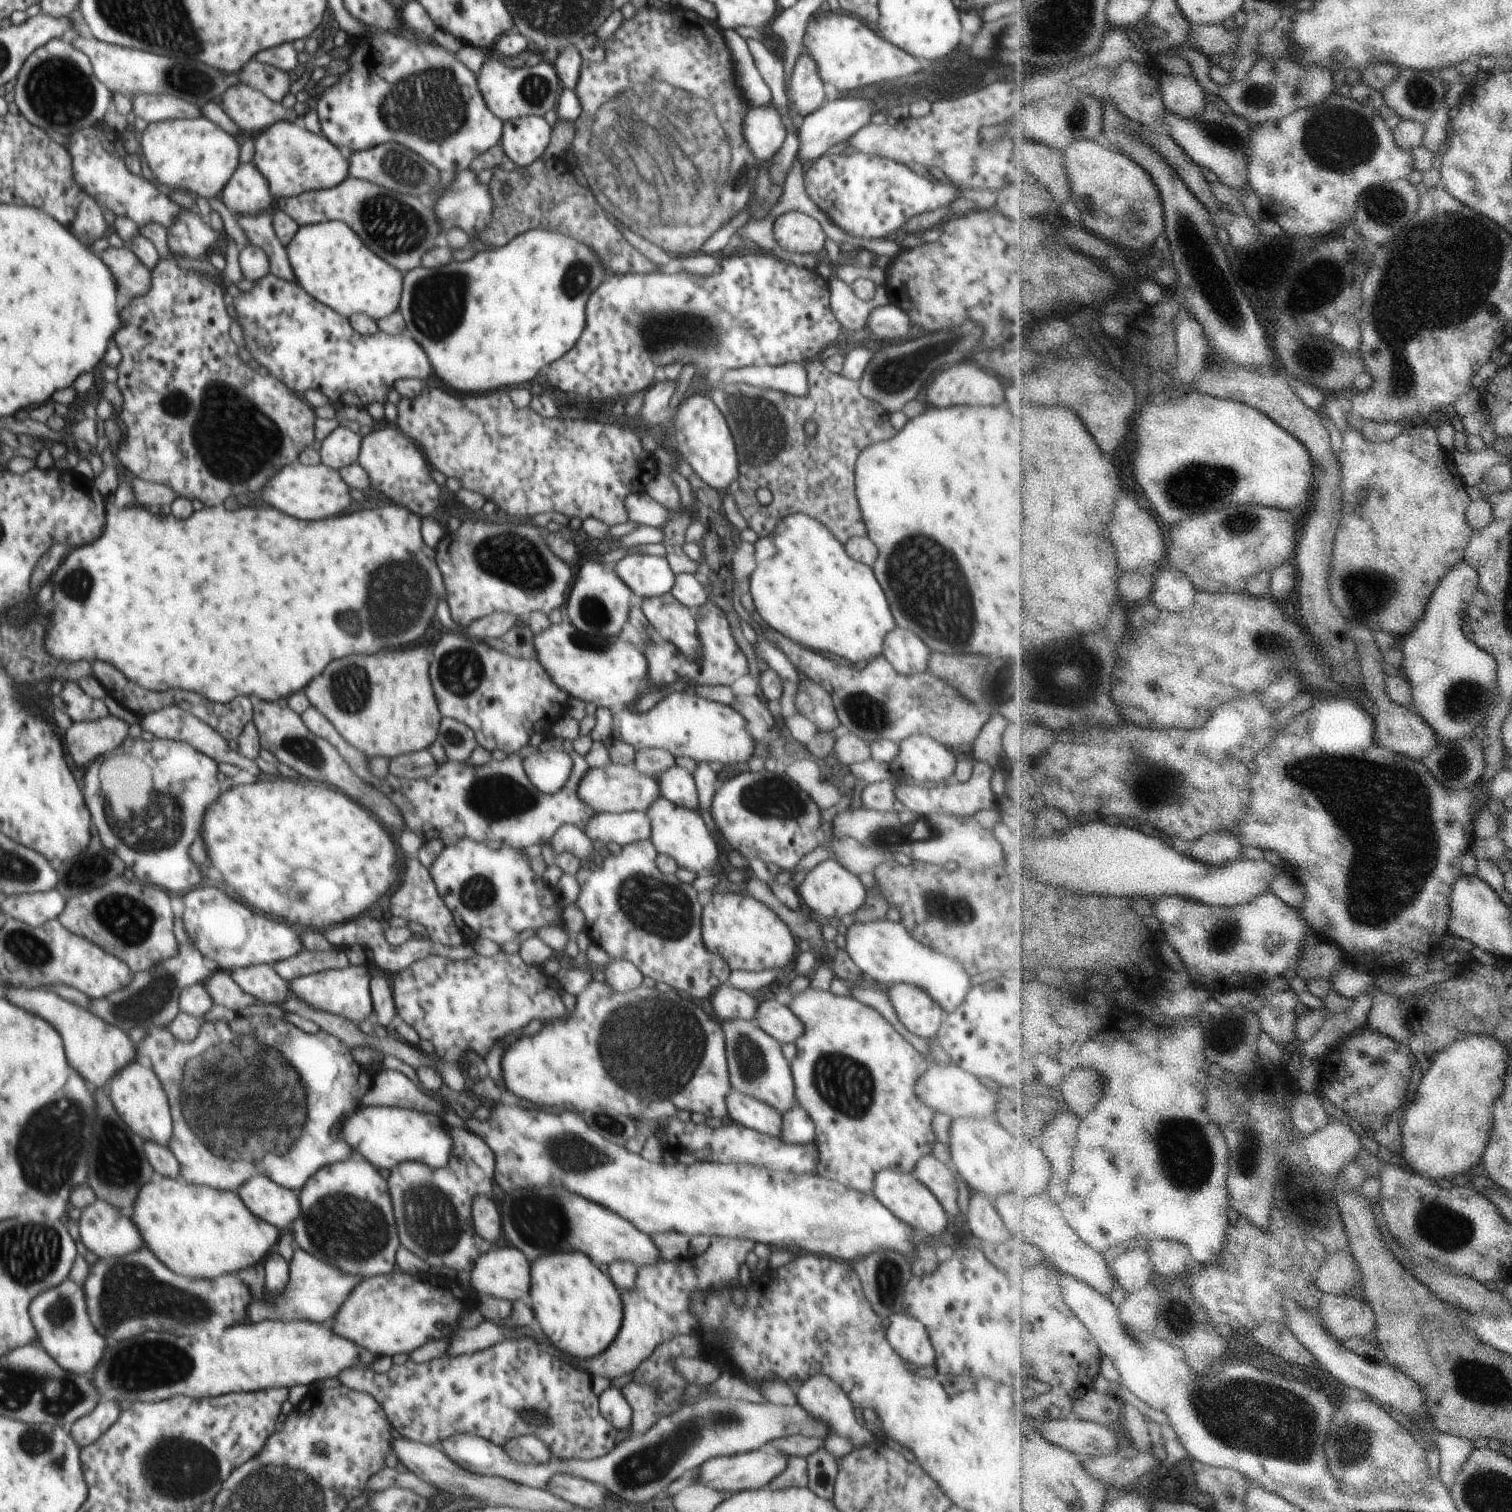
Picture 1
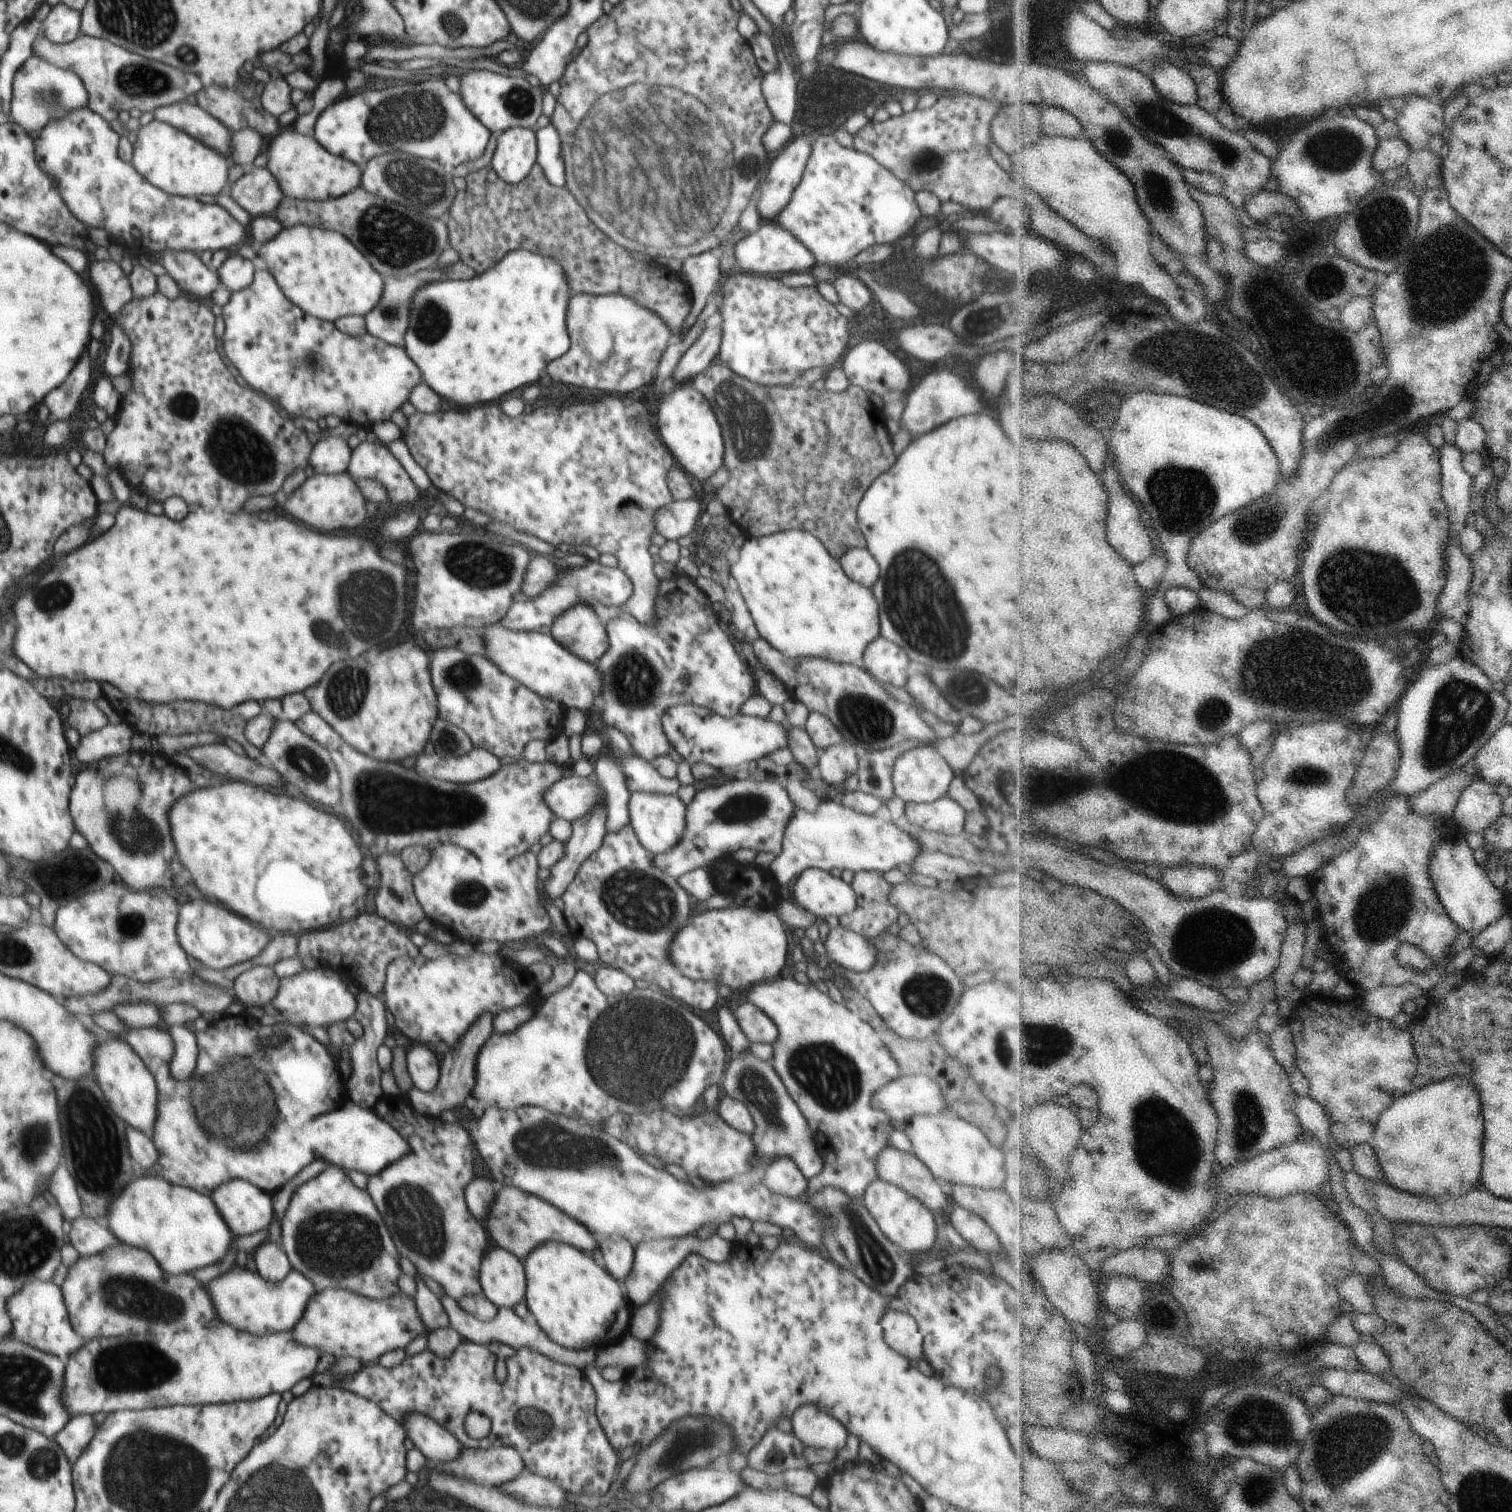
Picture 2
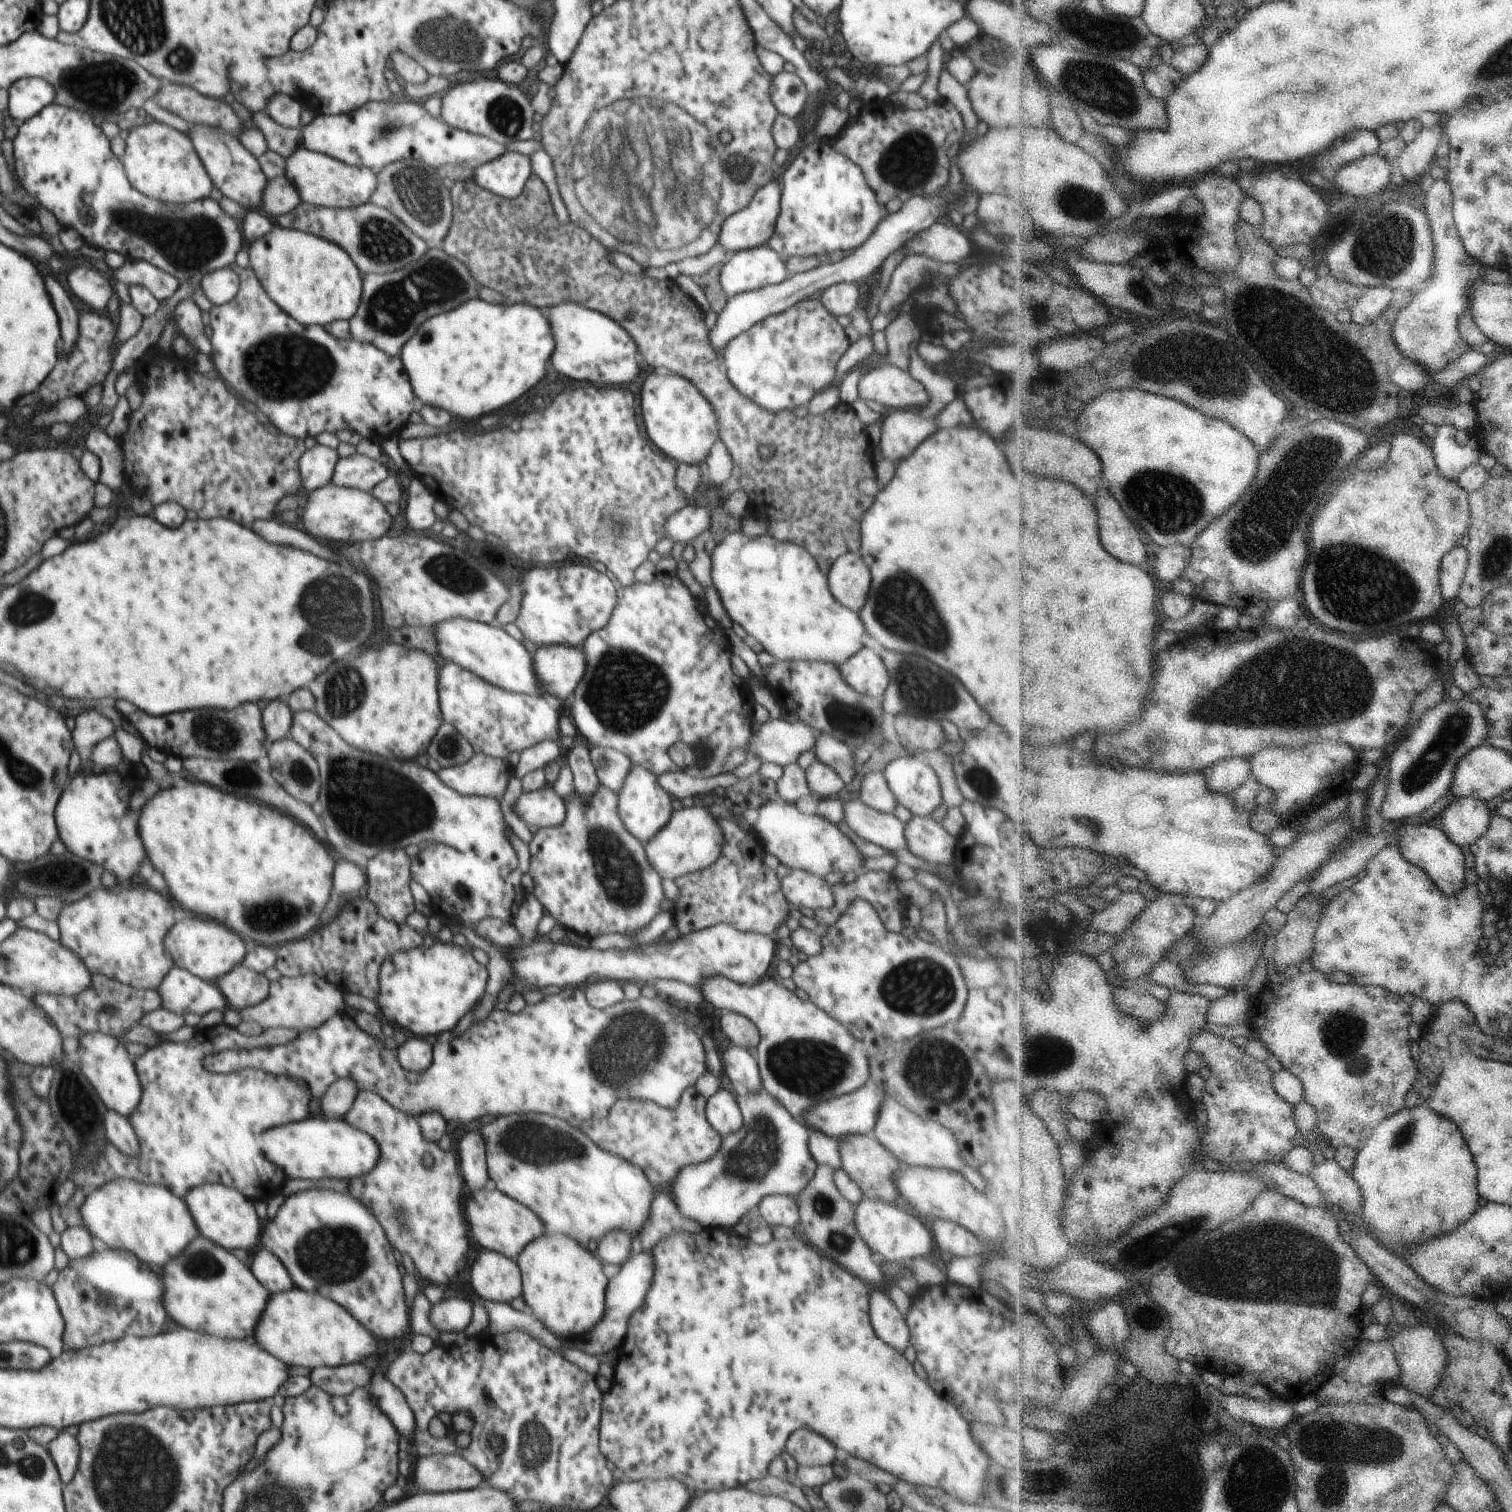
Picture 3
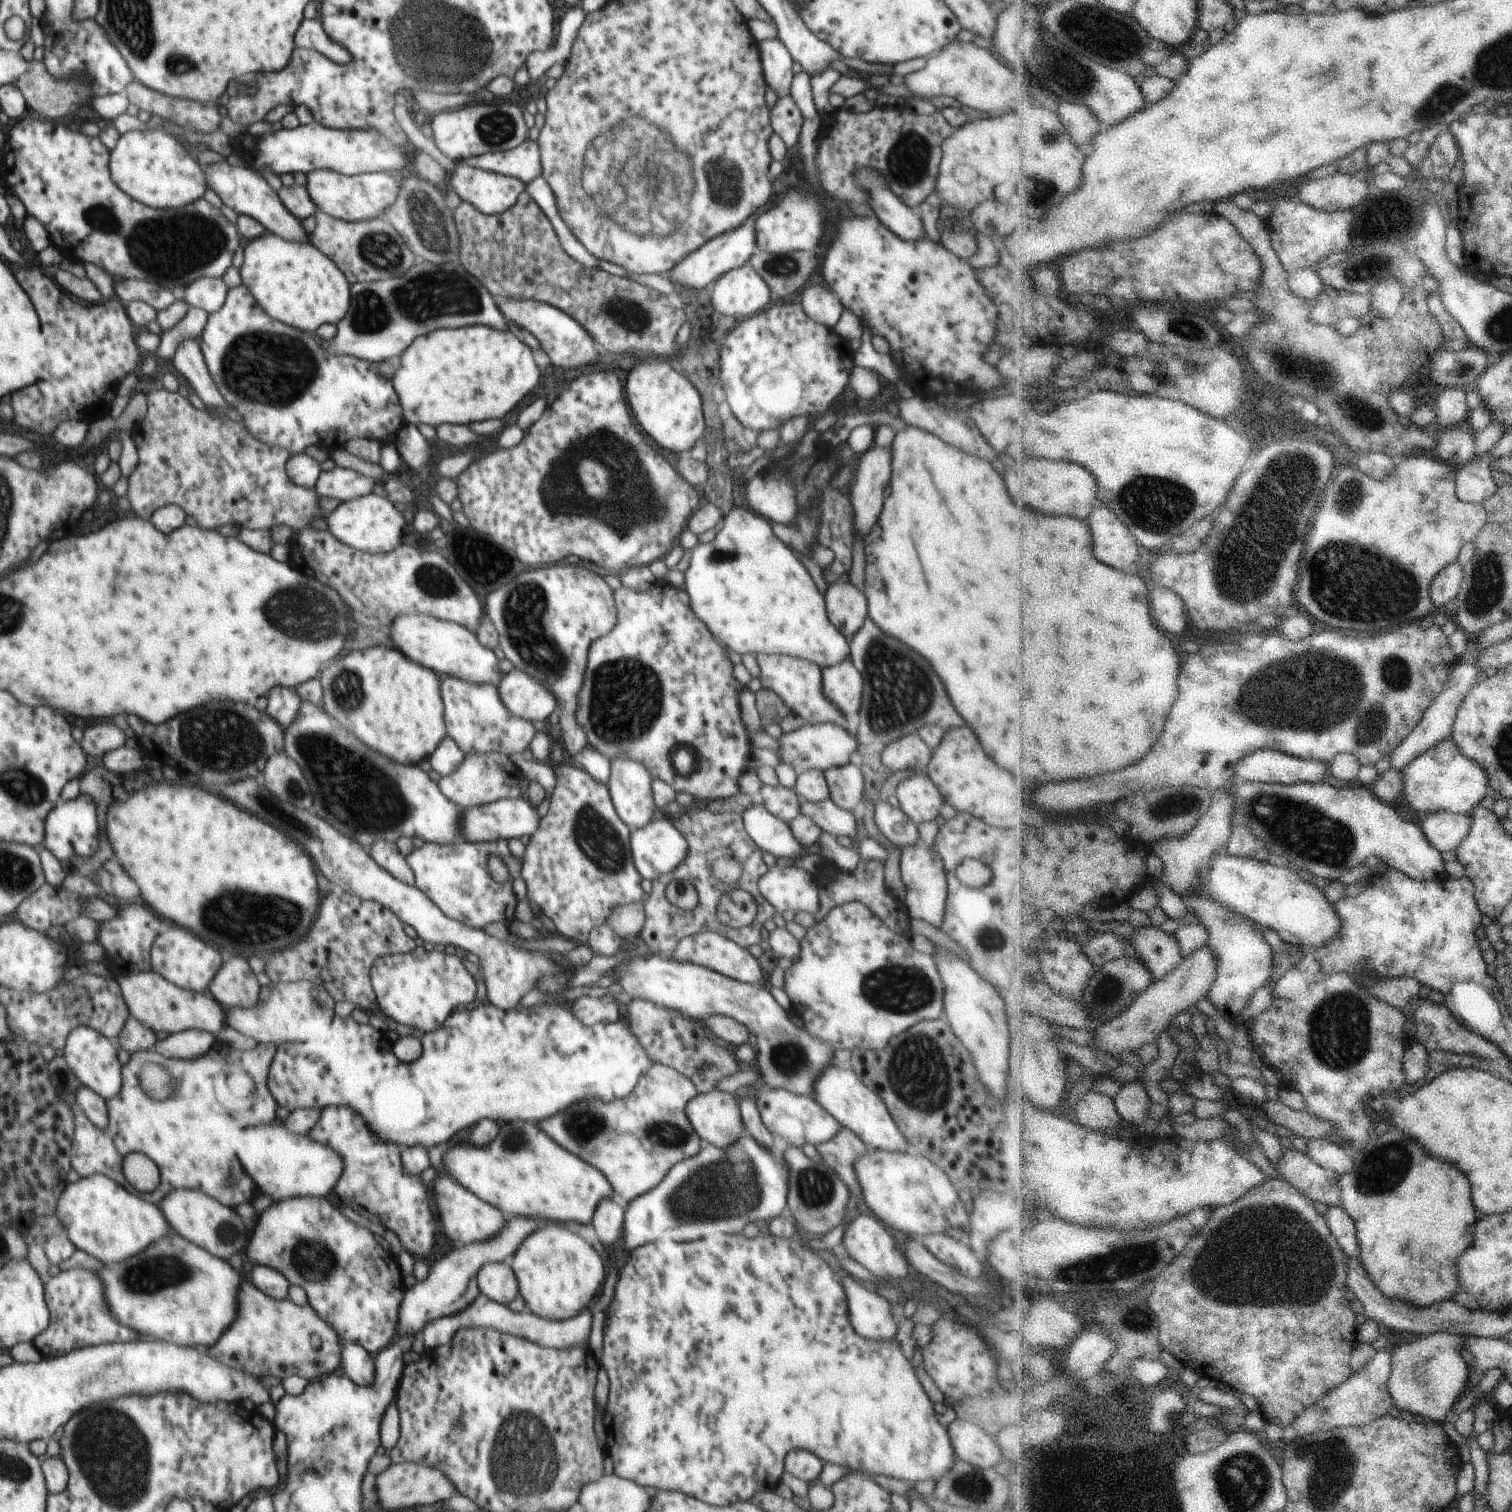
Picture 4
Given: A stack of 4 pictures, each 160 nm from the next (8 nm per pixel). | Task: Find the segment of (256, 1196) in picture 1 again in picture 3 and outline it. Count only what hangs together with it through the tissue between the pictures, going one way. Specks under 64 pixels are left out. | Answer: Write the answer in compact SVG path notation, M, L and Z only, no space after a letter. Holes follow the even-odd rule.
M204 1184L190 1189L183 1197L197 1232L227 1251L254 1248L260 1242L260 1220L252 1200L222 1184Z

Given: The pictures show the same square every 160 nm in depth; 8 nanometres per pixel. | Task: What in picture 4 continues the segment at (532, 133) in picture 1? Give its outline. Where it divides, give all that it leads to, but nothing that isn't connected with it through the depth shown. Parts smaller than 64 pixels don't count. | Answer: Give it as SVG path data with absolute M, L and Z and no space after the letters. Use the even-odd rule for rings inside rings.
M457 162L446 182L461 201L470 202L487 216L507 212L516 205L526 188L526 184L518 178Z

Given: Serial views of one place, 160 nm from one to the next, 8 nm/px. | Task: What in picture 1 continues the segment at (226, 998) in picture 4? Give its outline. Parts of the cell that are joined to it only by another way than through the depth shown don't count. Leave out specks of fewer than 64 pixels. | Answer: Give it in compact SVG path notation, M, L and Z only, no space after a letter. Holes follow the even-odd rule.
M251 965L230 972L231 978L260 1002L281 1005L290 996L289 984L276 972L274 965Z

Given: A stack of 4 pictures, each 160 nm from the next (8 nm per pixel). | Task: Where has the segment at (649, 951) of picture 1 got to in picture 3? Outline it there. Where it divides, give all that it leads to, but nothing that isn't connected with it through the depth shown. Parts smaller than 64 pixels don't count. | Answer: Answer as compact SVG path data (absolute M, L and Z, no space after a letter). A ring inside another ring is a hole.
M598 785L598 788L587 799L580 793L571 793L567 795L565 800L566 814L563 821L558 826L546 827L545 829L538 829L533 834L532 839L527 844L529 846L529 875L534 882L534 890L531 892L540 901L543 908L548 910L564 929L574 930L588 939L602 936L602 934L616 934L616 932L635 933L637 930L644 928L652 918L661 912L660 905L666 900L661 884L661 876L650 866L645 855L645 846L642 841L639 841L622 822L618 812L618 797L617 793L604 785Z

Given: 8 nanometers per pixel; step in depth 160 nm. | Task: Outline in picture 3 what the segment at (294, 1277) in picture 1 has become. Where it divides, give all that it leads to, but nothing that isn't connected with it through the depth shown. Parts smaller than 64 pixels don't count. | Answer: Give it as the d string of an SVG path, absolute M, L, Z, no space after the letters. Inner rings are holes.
M200 1235L186 1250L162 1265L162 1304L170 1320L202 1334L220 1338L246 1338L252 1334L260 1312L266 1306L268 1292L256 1282L254 1274L234 1254Z

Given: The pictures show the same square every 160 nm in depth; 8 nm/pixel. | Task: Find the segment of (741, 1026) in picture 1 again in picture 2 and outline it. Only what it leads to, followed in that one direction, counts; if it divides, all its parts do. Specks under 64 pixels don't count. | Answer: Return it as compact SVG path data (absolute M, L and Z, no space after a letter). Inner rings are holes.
M751 1050L742 1056L730 1057L720 1087L726 1096L742 1102L754 1116L756 1128L754 1128L751 1138L752 1142L756 1144L756 1160L754 1160L756 1167L769 1164L780 1156L786 1156L800 1168L800 1172L808 1181L816 1174L820 1174L822 1157L814 1145L813 1136L810 1136L810 1130L808 1130L800 1108L788 1094L784 1082L776 1074L771 1060L757 1057Z

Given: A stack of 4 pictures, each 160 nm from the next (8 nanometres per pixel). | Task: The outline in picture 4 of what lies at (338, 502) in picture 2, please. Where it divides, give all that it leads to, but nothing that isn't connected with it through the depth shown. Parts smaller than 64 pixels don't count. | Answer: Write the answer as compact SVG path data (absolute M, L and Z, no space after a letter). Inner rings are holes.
M368 494L339 504L325 517L328 532L351 548L371 554L391 552L401 546L402 537L410 530L402 513L384 495Z

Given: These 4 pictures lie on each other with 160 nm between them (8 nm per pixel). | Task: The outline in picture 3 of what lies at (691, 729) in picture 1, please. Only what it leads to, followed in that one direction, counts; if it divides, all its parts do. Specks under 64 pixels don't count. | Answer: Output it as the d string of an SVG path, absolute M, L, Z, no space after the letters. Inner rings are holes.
M770 719L762 724L756 734L751 734L747 745L750 757L754 754L764 763L776 763L780 766L794 766L797 758L814 750L817 744L816 730L802 721Z

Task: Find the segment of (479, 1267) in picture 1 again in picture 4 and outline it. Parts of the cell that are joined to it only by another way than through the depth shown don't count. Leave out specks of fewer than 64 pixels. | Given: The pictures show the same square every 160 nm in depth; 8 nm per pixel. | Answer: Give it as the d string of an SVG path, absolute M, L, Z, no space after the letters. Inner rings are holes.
M509 1261L484 1264L475 1277L475 1284L490 1301L507 1305L519 1294L519 1285Z

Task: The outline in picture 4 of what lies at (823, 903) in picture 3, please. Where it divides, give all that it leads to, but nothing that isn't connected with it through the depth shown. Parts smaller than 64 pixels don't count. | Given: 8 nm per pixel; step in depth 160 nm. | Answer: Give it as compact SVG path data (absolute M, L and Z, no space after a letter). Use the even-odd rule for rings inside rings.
M800 866L773 867L758 880L758 892L762 892L762 898L766 898L766 902L770 902L778 913L784 913L787 910L795 914L815 913L820 910L820 901L818 886L814 883L811 875Z

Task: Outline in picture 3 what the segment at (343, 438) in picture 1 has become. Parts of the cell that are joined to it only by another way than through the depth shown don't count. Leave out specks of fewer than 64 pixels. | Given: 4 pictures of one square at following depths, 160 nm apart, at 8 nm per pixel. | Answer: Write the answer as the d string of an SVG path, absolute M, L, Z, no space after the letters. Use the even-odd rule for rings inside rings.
M317 444L309 450L306 449L299 458L299 471L304 490L311 493L328 485L339 460L337 451L324 445Z

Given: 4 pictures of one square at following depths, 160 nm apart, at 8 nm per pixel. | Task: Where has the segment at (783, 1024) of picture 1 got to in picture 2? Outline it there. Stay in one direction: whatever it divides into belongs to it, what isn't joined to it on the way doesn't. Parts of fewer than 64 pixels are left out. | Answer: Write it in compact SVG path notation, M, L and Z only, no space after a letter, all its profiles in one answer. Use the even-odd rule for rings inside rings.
M746 1002L742 1006L738 1006L734 1010L736 1014L736 1022L740 1024L742 1032L747 1037L750 1044L768 1043L773 1044L778 1040L780 1032L776 1028L772 1018L768 1018L760 1008L756 1008L754 1004Z

